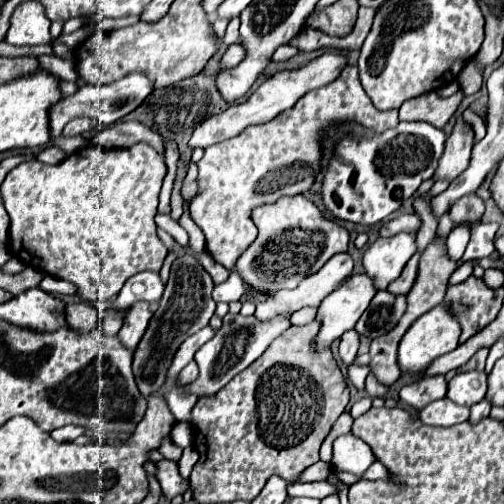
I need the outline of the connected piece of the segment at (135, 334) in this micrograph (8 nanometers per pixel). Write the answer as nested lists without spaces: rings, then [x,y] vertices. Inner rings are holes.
[[[137,302],[129,308],[127,316],[123,318],[123,328],[117,334],[117,338],[129,352],[135,352],[139,340],[143,338],[143,334],[147,330],[149,320],[151,320],[151,310],[149,310],[147,302]]]

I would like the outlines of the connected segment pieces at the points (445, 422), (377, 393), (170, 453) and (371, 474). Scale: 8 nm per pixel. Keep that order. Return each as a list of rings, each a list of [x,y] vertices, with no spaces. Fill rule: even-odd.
[[[441,398],[425,406],[419,414],[421,422],[427,426],[455,426],[469,418],[467,406],[457,406],[449,398]]]
[[[369,374],[369,376],[367,376],[367,394],[369,394],[371,398],[381,398],[381,396],[387,394],[387,388],[381,386],[381,384]]]
[[[167,434],[163,440],[161,440],[161,446],[159,446],[159,452],[165,456],[165,458],[169,458],[169,460],[179,460],[181,458],[181,448],[177,448],[177,444],[173,444],[173,440],[171,440],[171,436]]]
[[[375,462],[375,464],[371,464],[371,468],[363,474],[363,478],[367,478],[367,480],[377,480],[377,478],[387,478],[389,476],[389,472],[387,472],[387,468],[381,464],[381,462]]]

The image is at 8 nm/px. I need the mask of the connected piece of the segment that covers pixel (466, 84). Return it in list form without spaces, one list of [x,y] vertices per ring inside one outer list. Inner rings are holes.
[[[469,62],[467,64],[467,68],[463,70],[463,74],[459,76],[459,80],[461,80],[461,86],[463,86],[463,92],[469,96],[469,94],[473,94],[473,92],[477,92],[479,88],[481,88],[481,84],[483,84],[483,78],[481,78],[481,72],[473,66],[473,62]]]

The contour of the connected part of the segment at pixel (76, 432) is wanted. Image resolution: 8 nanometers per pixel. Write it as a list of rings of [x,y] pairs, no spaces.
[[[66,425],[61,428],[53,430],[50,435],[58,442],[73,441],[79,436],[83,435],[86,429],[75,425]]]

